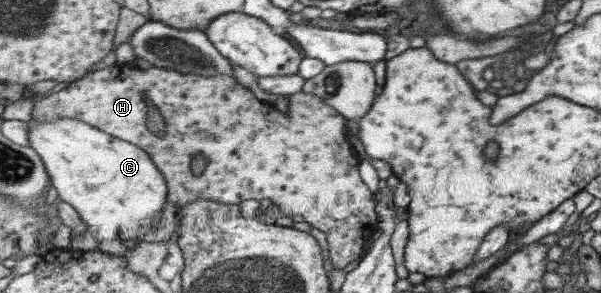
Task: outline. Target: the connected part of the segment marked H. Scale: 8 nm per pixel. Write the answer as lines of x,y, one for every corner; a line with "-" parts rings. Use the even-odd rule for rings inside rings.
115,63
87,74
85,78
56,93
37,98
32,105
33,117
39,121
69,117
81,119
149,153
151,160
166,177
170,195
159,223
149,233
138,235
139,240
176,239
181,226
180,208
200,197
235,204
247,199
267,200
278,205
290,218
302,216
307,224
325,233
329,258
337,269
343,269
359,259
367,240
380,229
379,215
373,200
375,195
359,175
361,159
355,155
353,143
347,134
347,118
314,93
301,91
290,95
289,108
282,114
271,103
257,99
253,91
241,86
231,75
222,73
217,77
207,77
164,67
141,69
129,63
-
197,155
201,155
207,163
201,175
195,175
193,171
193,161

